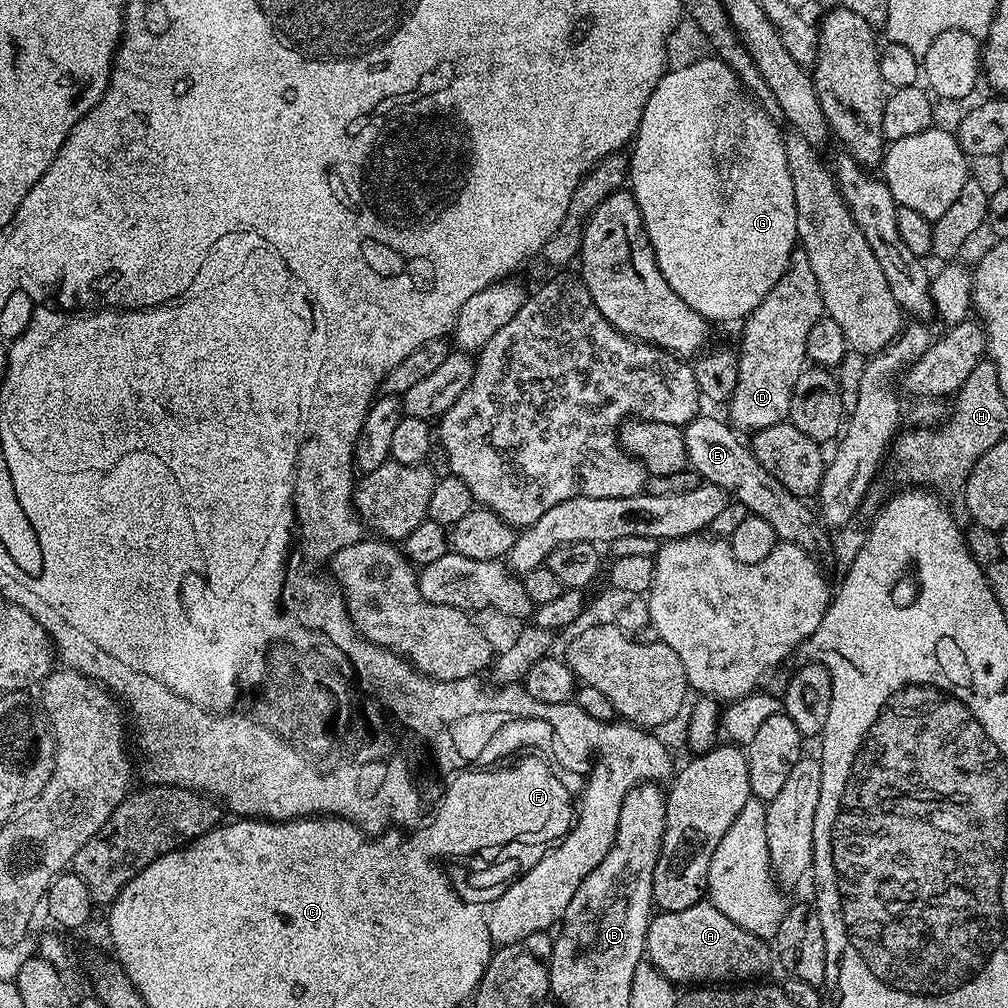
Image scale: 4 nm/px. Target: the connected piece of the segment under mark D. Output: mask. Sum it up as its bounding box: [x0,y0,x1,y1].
[726,250,824,434]

